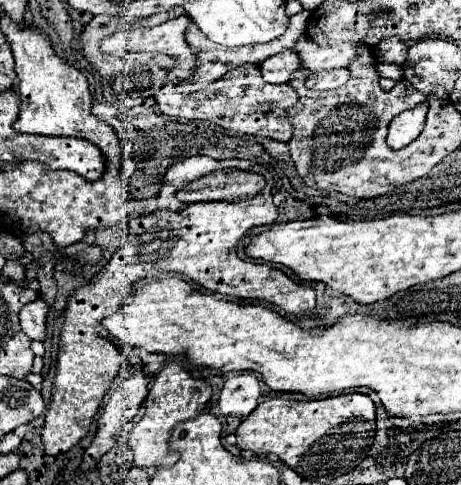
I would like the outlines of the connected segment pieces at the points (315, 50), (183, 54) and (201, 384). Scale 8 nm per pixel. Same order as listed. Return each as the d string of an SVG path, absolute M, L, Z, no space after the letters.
M307 33L301 35L297 45L293 47L299 53L301 65L309 67L311 71L323 71L323 69L337 69L337 67L347 67L351 59L355 57L353 45L351 43L339 43L339 45L329 45L329 47L319 47L313 43Z
M181 15L153 29L137 27L129 31L119 31L101 43L101 51L109 55L125 55L133 51L169 53L177 57L177 63L185 63L185 69L193 71L197 67L197 57L193 57L193 51L185 41L185 29L189 23L191 17Z
M169 361L153 381L153 387L149 389L149 395L145 399L145 415L139 419L139 423L127 433L127 443L135 453L135 463L139 467L169 467L177 461L177 453L171 453L167 449L169 433L179 421L193 419L209 401L211 397L211 385L203 379L193 379L189 371L179 361Z

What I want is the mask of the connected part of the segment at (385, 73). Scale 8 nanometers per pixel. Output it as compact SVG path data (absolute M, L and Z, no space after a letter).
M377 63L377 73L381 77L391 77L393 81L399 81L403 77L403 69L393 63Z

